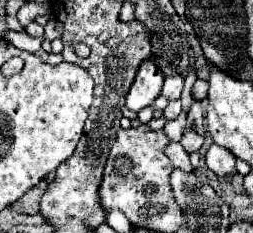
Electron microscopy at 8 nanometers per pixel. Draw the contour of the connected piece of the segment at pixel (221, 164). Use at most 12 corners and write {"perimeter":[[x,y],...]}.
{"perimeter":[[217,143],[205,153],[205,163],[219,183],[237,175],[237,157]]}

